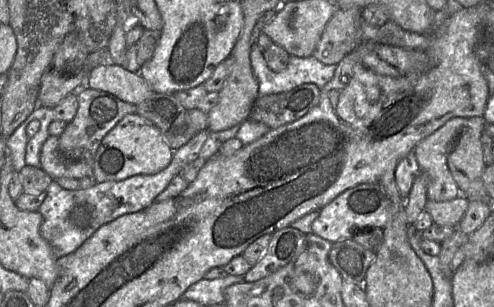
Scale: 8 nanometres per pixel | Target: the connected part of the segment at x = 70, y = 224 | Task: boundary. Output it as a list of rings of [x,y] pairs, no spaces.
[[[206,129],[193,136],[185,145],[174,151],[170,164],[156,174],[139,174],[120,181],[97,182],[90,188],[78,190],[64,189],[53,180],[45,191],[46,197],[38,209],[43,217],[40,234],[48,241],[58,258],[75,252],[101,226],[123,215],[149,207],[173,177],[197,159],[209,133]]]

